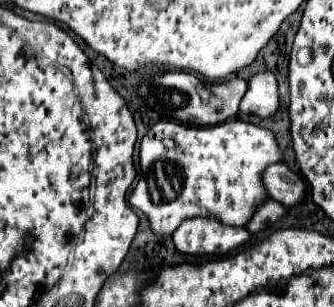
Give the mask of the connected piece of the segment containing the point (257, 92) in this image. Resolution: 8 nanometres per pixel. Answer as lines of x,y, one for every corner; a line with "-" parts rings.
269,71
253,75
249,79
249,89
241,103
241,113
273,117
277,109
279,109
279,91
275,75

